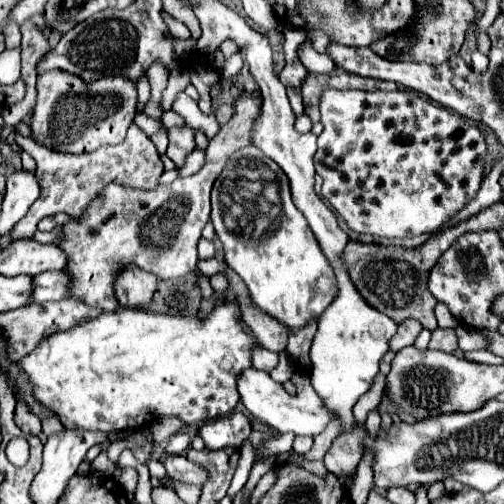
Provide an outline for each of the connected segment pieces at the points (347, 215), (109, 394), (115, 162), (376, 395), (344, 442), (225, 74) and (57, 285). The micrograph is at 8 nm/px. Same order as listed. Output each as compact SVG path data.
M326 89L320 99L320 113L322 113L322 125L324 131L318 137L318 153L314 157L316 173L324 179L322 185L322 197L336 209L338 215L348 223L350 229L358 233L370 233L376 237L414 237L424 233L434 233L442 225L446 225L458 211L462 211L478 193L482 179L484 179L484 159L486 159L486 141L478 127L468 125L468 119L464 119L458 113L450 113L446 107L434 103L428 97L422 97L414 91L338 91L338 89Z
M226 301L224 305L216 305L210 315L200 321L196 315L194 317L182 317L182 315L164 315L164 313L152 313L152 311L146 311L146 309L120 309L118 313L100 313L98 317L82 323L82 325L76 325L68 331L58 331L46 339L42 339L36 349L32 349L26 357L22 357L18 361L18 367L20 371L28 377L30 385L32 385L32 395L34 399L44 407L48 409L50 413L54 413L62 425L66 429L88 429L88 431L138 431L138 427L144 427L146 423L150 423L154 417L166 417L166 415L178 415L184 423L204 423L204 421L210 421L210 419L216 419L216 417L222 417L226 413L230 413L236 403L238 403L238 391L234 387L234 379L236 375L242 371L242 369L248 369L250 367L250 353L252 353L252 347L256 345L256 339L252 335L252 331L242 323L240 319L240 309L238 309L238 303L236 301Z
M136 125L128 129L126 139L120 145L114 147L100 147L94 153L84 153L84 155L66 155L66 153L54 153L38 143L34 143L32 138L26 138L19 132L15 134L15 141L22 145L22 149L32 155L32 159L38 165L36 179L40 185L40 197L32 203L30 211L14 229L10 231L10 237L16 239L30 239L36 231L36 225L40 219L56 215L56 213L68 213L68 215L82 215L86 209L90 197L98 193L98 189L104 189L110 181L118 181L122 185L134 185L138 189L154 189L158 185L160 175L164 173L164 165L160 159L160 153L156 151L154 143L150 137Z
M378 375L374 385L368 389L368 393L364 393L360 399L358 399L358 405L354 405L352 413L354 413L354 419L358 423L364 423L366 421L366 413L376 409L378 403L380 403L380 397L382 397L382 389L384 389L384 381L386 377L384 375Z
M346 433L334 439L332 447L324 457L324 465L334 475L350 477L350 473L360 463L360 455L362 449L358 449L358 437L354 437L354 433Z
M238 51L225 61L224 66L221 69L221 77L224 79L231 79L233 76L239 73L242 67L242 54L241 51Z
M50 271L32 277L32 303L60 301L66 297L66 273Z

